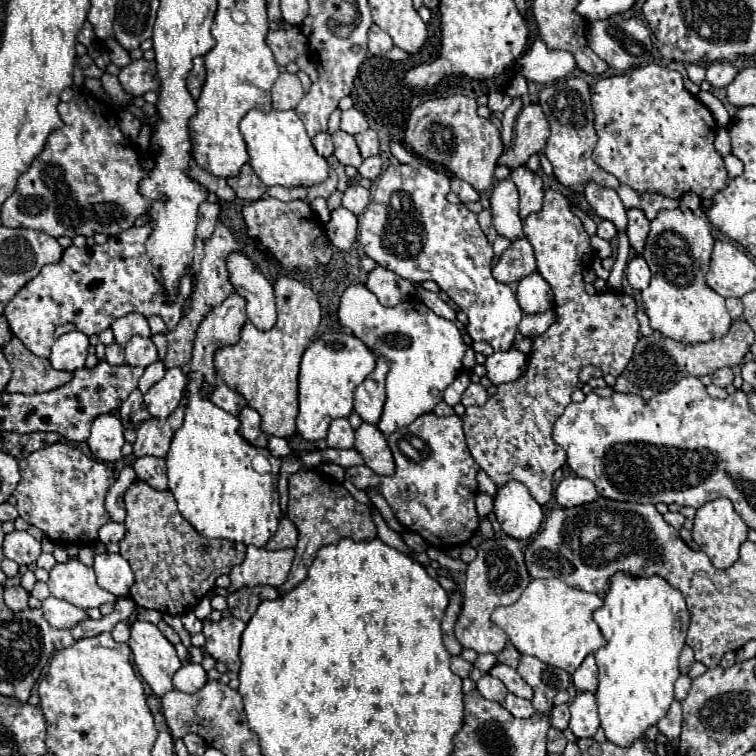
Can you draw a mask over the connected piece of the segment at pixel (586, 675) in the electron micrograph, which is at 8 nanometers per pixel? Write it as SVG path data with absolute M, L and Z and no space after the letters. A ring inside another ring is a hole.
M589 654L583 664L573 674L573 684L581 692L595 692L597 690L597 664L595 656Z

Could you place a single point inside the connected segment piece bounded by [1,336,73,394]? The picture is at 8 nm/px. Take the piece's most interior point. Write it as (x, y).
(31, 374)

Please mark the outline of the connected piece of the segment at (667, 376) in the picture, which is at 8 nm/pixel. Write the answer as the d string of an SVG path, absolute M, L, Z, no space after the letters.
M735 320L725 336L721 336L717 340L709 340L709 342L699 342L699 344L683 344L683 342L671 340L671 338L665 338L659 332L653 332L651 336L639 338L639 342L635 344L633 358L629 360L623 374L617 376L617 384L613 388L617 392L633 392L633 394L639 394L641 398L649 400L657 392L671 388L683 376L713 374L717 368L741 364L743 356L751 348L751 344L753 344L753 330L745 320Z

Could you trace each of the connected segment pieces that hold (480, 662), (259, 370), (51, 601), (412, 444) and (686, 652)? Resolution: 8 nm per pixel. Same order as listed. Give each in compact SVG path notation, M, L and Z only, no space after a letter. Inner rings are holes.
M481 654L475 662L475 668L479 668L481 672L489 672L495 666L497 666L497 656L495 654Z
M279 274L275 280L277 324L271 330L259 330L245 322L241 338L233 346L223 346L215 352L215 370L223 376L229 388L245 396L247 404L261 414L261 428L271 436L291 438L297 418L297 374L305 348L321 322L321 308L315 292L303 282Z
M49 596L43 600L43 614L53 628L73 628L77 622L87 618L85 610L65 600L59 600L55 596Z
M433 412L419 416L407 428L399 428L389 438L389 448L395 458L395 474L382 476L365 465L347 468L345 478L359 490L377 490L397 520L421 534L435 548L451 548L468 543L479 528L479 516L475 508L475 476L479 464L473 460L465 436L463 422L459 416L439 418Z
M685 646L683 652L681 652L681 658L679 658L679 668L681 668L681 672L687 674L689 668L693 666L693 662L695 662L695 658L693 658L693 650L691 650L689 646Z

